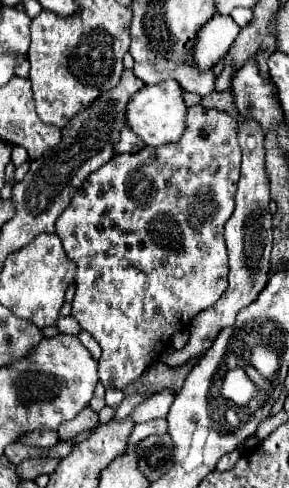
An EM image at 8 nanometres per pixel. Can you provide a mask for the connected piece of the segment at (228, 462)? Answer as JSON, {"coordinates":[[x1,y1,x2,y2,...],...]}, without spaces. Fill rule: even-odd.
{"coordinates":[[239,446,239,450,235,450,233,454,227,454,225,458,221,458,221,462,217,464,217,470,221,470,221,472,223,472,223,470,231,470,231,468,235,466,235,462,241,458,241,450,243,450,243,448]]}

